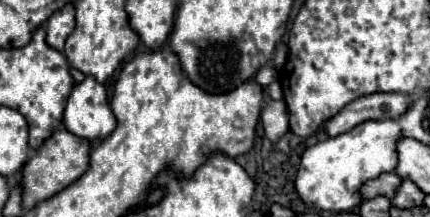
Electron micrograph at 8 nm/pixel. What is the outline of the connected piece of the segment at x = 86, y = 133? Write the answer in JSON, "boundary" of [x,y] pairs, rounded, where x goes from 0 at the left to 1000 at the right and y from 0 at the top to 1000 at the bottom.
{"boundary":[[[202,346],[160,429],[147,576],[156,604],[193,641],[244,641],[267,594],[267,530],[258,521],[244,401]]]}

